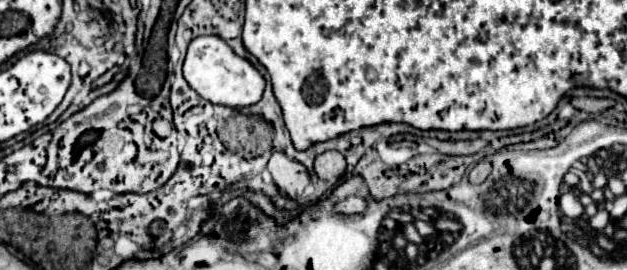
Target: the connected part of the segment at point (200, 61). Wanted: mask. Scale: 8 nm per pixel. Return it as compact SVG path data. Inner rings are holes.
M216 35L192 39L184 61L184 79L200 97L228 107L248 107L258 103L266 87L262 73L248 59L236 55L232 47Z

